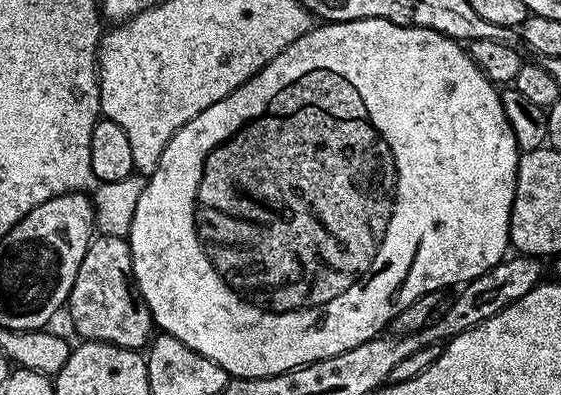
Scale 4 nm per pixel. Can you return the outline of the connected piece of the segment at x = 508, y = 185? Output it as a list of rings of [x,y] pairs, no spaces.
[[[367,18],[367,19],[366,19],[366,20],[350,20],[350,21],[349,21],[349,22],[324,22],[324,23],[323,23],[323,24],[316,24],[316,25],[313,25],[313,27],[312,27],[312,29],[311,29],[311,30],[308,30],[308,31],[307,31],[307,32],[306,32],[306,33],[304,33],[304,34],[303,34],[303,35],[302,35],[302,36],[298,36],[298,40],[294,40],[294,44],[290,44],[290,45],[289,45],[289,46],[288,46],[288,47],[287,47],[287,48],[286,48],[286,49],[285,49],[285,50],[284,50],[284,51],[283,51],[283,52],[281,52],[281,54],[279,54],[279,55],[278,55],[278,56],[274,56],[274,60],[270,60],[270,64],[266,64],[266,65],[265,65],[265,66],[264,66],[264,67],[262,67],[262,68],[261,68],[261,69],[260,69],[260,71],[258,71],[258,72],[257,72],[257,73],[256,73],[256,75],[254,75],[254,77],[253,77],[253,78],[251,78],[251,79],[250,79],[250,80],[246,80],[246,84],[242,84],[242,85],[241,85],[241,86],[239,86],[239,88],[238,88],[238,89],[237,89],[237,90],[235,90],[235,91],[234,91],[234,92],[230,92],[230,96],[226,96],[226,97],[225,97],[225,98],[223,98],[223,99],[222,99],[222,100],[218,100],[218,104],[210,104],[210,108],[206,108],[206,112],[198,112],[198,116],[194,116],[194,120],[190,120],[190,121],[189,121],[189,122],[187,122],[187,124],[185,124],[185,125],[184,125],[184,126],[183,126],[183,128],[182,128],[182,129],[180,129],[180,130],[179,130],[179,131],[178,131],[178,133],[176,133],[176,135],[175,135],[175,136],[173,136],[173,138],[172,138],[172,139],[171,139],[171,140],[170,140],[170,144],[166,144],[166,148],[165,148],[165,149],[164,149],[164,151],[163,151],[163,152],[162,152],[162,160],[161,160],[161,161],[160,161],[160,163],[159,163],[159,164],[158,164],[158,168],[157,168],[157,169],[156,169],[156,171],[154,171],[154,172],[153,172],[153,173],[152,173],[152,174],[151,174],[151,176],[150,176],[150,177],[149,177],[149,178],[148,178],[148,179],[147,179],[147,181],[145,181],[145,183],[144,183],[144,191],[143,191],[143,192],[142,192],[142,196],[141,196],[141,197],[140,197],[140,199],[139,199],[139,200],[138,200],[138,208],[134,208],[134,220],[133,220],[133,221],[132,221],[132,227],[131,227],[131,228],[130,228],[130,232],[129,232],[129,233],[128,233],[128,237],[127,237],[127,240],[128,240],[128,247],[130,247],[130,248],[131,248],[131,250],[132,250],[132,277],[133,277],[133,279],[134,279],[134,285],[135,285],[135,287],[136,287],[136,289],[137,289],[137,291],[138,291],[138,293],[139,293],[139,295],[140,295],[140,297],[141,297],[141,298],[143,298],[143,299],[144,299],[144,303],[146,303],[146,304],[147,304],[147,306],[148,306],[148,310],[149,310],[149,312],[151,312],[151,314],[152,314],[152,320],[153,320],[153,323],[155,323],[155,325],[156,325],[156,326],[157,326],[157,327],[159,327],[159,329],[160,329],[160,330],[161,330],[161,331],[163,331],[163,333],[165,333],[165,334],[169,334],[169,335],[170,335],[170,336],[174,336],[174,337],[175,337],[175,338],[177,338],[177,339],[178,339],[178,340],[182,340],[182,344],[186,344],[186,348],[194,348],[194,352],[198,352],[198,353],[199,353],[199,354],[201,354],[201,355],[202,355],[202,356],[206,356],[206,357],[207,357],[207,358],[209,358],[209,359],[210,359],[210,360],[214,360],[214,364],[218,364],[218,365],[219,365],[219,366],[221,366],[221,367],[222,367],[222,368],[223,368],[223,370],[224,370],[224,371],[226,371],[226,372],[227,372],[227,373],[228,373],[228,374],[229,374],[229,376],[231,376],[231,377],[232,377],[232,378],[233,378],[233,379],[237,379],[237,378],[269,378],[269,376],[270,376],[270,375],[271,375],[271,374],[281,374],[281,373],[282,373],[282,372],[286,372],[286,371],[287,371],[287,370],[295,370],[295,369],[296,369],[296,367],[298,367],[298,366],[307,366],[307,365],[308,365],[308,363],[309,363],[309,362],[317,362],[317,361],[318,361],[318,360],[322,360],[322,359],[323,359],[323,358],[329,358],[329,357],[330,357],[330,356],[338,356],[338,355],[339,355],[339,354],[341,354],[341,353],[342,353],[342,352],[346,352],[346,351],[347,351],[347,350],[353,350],[353,349],[354,349],[354,348],[358,348],[358,344],[362,344],[362,343],[363,343],[363,342],[369,342],[369,340],[371,340],[371,338],[374,338],[374,337],[377,337],[377,335],[379,335],[379,334],[380,334],[380,333],[381,333],[381,331],[383,331],[383,330],[380,330],[380,329],[382,329],[382,328],[383,328],[383,326],[385,326],[385,327],[387,327],[387,326],[388,326],[388,325],[389,325],[389,324],[390,324],[390,323],[391,323],[391,322],[393,322],[393,321],[394,321],[394,319],[395,319],[395,318],[396,318],[396,317],[397,317],[397,316],[398,316],[398,312],[402,312],[402,308],[410,308],[410,304],[414,304],[414,300],[418,300],[418,299],[419,299],[419,298],[421,298],[421,297],[422,297],[422,296],[426,296],[426,295],[427,295],[427,294],[436,294],[436,293],[437,293],[437,292],[441,292],[441,291],[440,291],[440,290],[444,290],[444,289],[446,289],[446,288],[447,288],[447,286],[456,286],[456,285],[457,285],[457,286],[456,286],[456,287],[459,287],[459,286],[460,286],[460,285],[461,285],[461,284],[463,284],[463,283],[466,283],[466,282],[473,282],[473,280],[475,280],[475,279],[476,279],[476,278],[477,278],[477,277],[478,277],[478,276],[482,276],[482,272],[486,272],[486,271],[487,271],[487,270],[489,270],[489,269],[490,269],[490,268],[494,268],[494,267],[495,267],[495,266],[497,266],[497,265],[498,265],[498,263],[500,263],[500,262],[503,262],[503,261],[504,261],[504,259],[505,259],[505,257],[506,257],[506,255],[507,255],[507,254],[508,254],[508,253],[509,253],[509,250],[510,250],[510,243],[509,243],[509,240],[508,240],[508,229],[509,229],[509,228],[510,228],[510,212],[511,212],[511,211],[512,211],[512,205],[513,205],[513,204],[514,204],[514,192],[515,192],[515,191],[516,191],[516,169],[517,169],[517,168],[518,168],[518,164],[519,164],[519,163],[520,163],[520,155],[521,155],[521,153],[522,153],[522,152],[521,152],[521,151],[520,151],[520,149],[519,149],[519,148],[517,148],[517,147],[516,147],[516,141],[515,141],[515,140],[514,140],[514,132],[510,132],[510,124],[506,124],[506,112],[502,112],[502,100],[501,100],[501,99],[500,99],[500,90],[499,90],[499,89],[498,89],[498,86],[497,86],[497,83],[495,83],[495,82],[491,82],[491,81],[490,81],[490,79],[488,79],[488,77],[487,77],[487,76],[485,76],[485,75],[484,75],[484,74],[483,74],[483,72],[482,72],[482,71],[481,71],[481,70],[480,70],[480,69],[479,69],[479,68],[478,68],[478,64],[474,64],[474,60],[473,60],[473,59],[472,59],[472,58],[471,58],[471,57],[470,57],[470,56],[469,56],[469,54],[468,54],[468,51],[467,51],[467,49],[465,49],[465,47],[464,47],[464,46],[463,46],[463,45],[461,45],[461,43],[459,43],[459,42],[455,42],[455,41],[454,41],[454,40],[453,40],[453,38],[447,38],[447,36],[445,36],[445,35],[444,35],[444,34],[439,34],[439,33],[438,33],[438,32],[434,32],[434,31],[433,31],[433,30],[431,30],[431,29],[430,29],[430,28],[418,28],[418,27],[417,27],[417,26],[399,26],[399,25],[398,25],[398,24],[394,24],[394,23],[393,23],[393,22],[391,22],[391,21],[390,21],[390,20],[382,20],[382,19],[381,19],[381,18]]]

